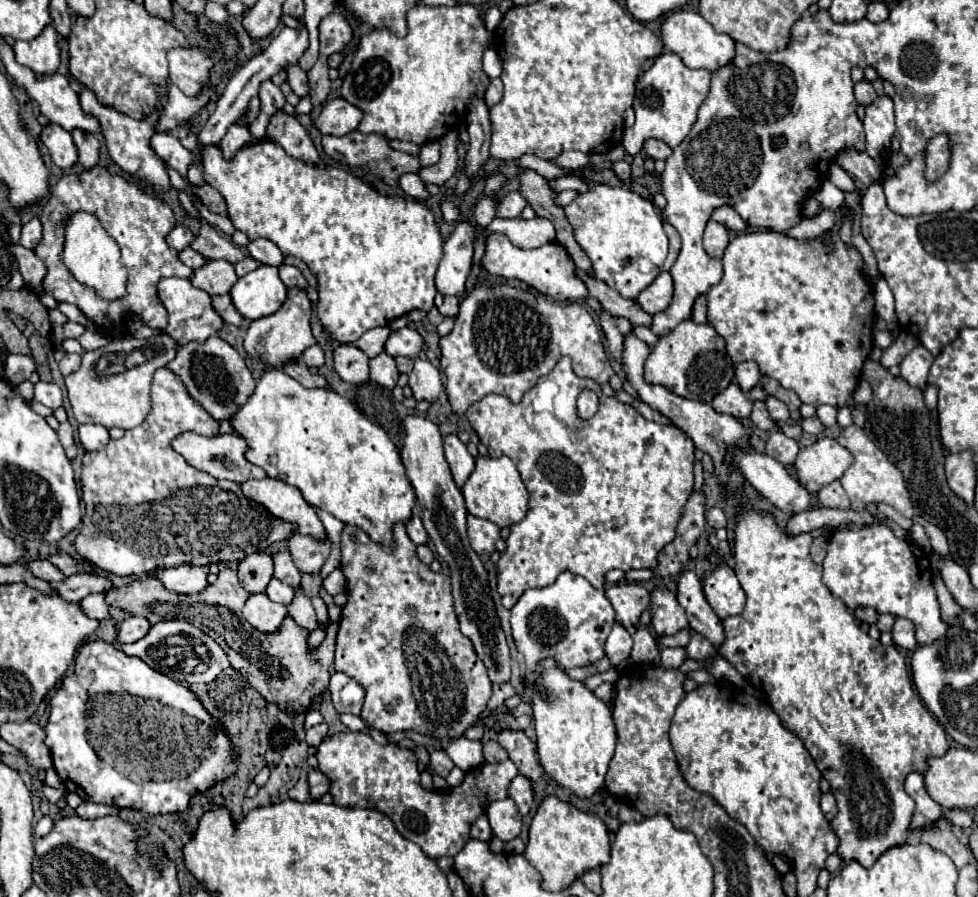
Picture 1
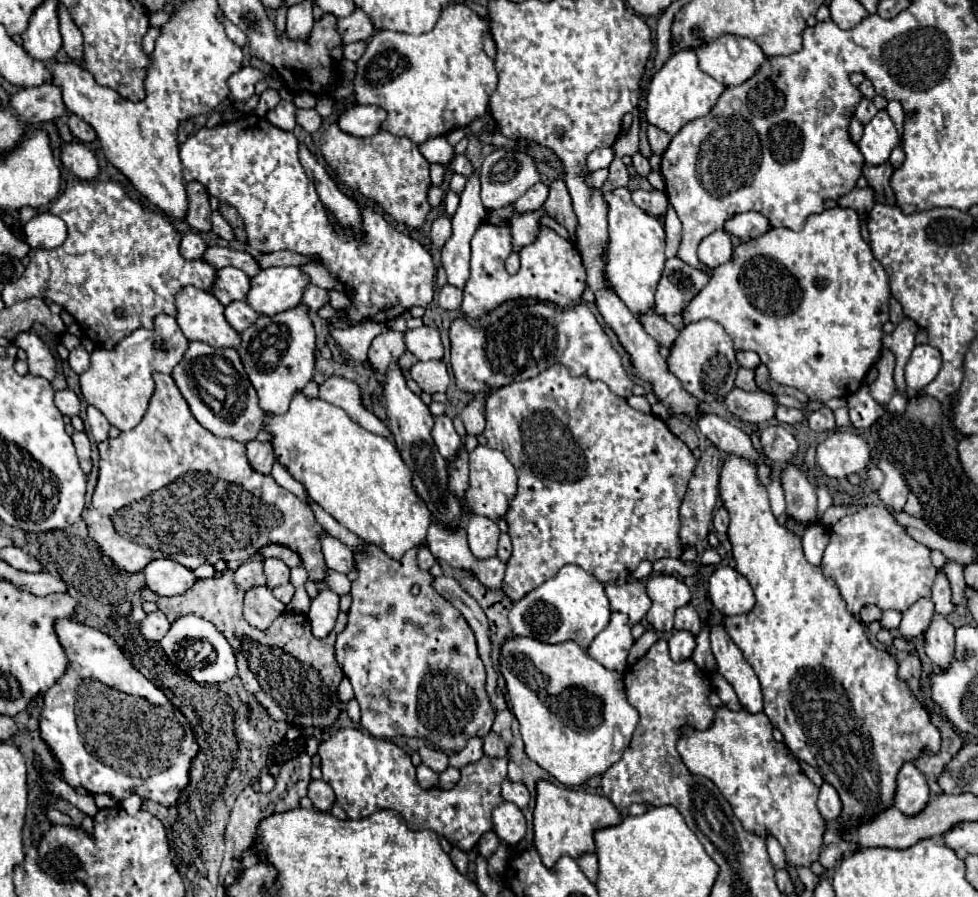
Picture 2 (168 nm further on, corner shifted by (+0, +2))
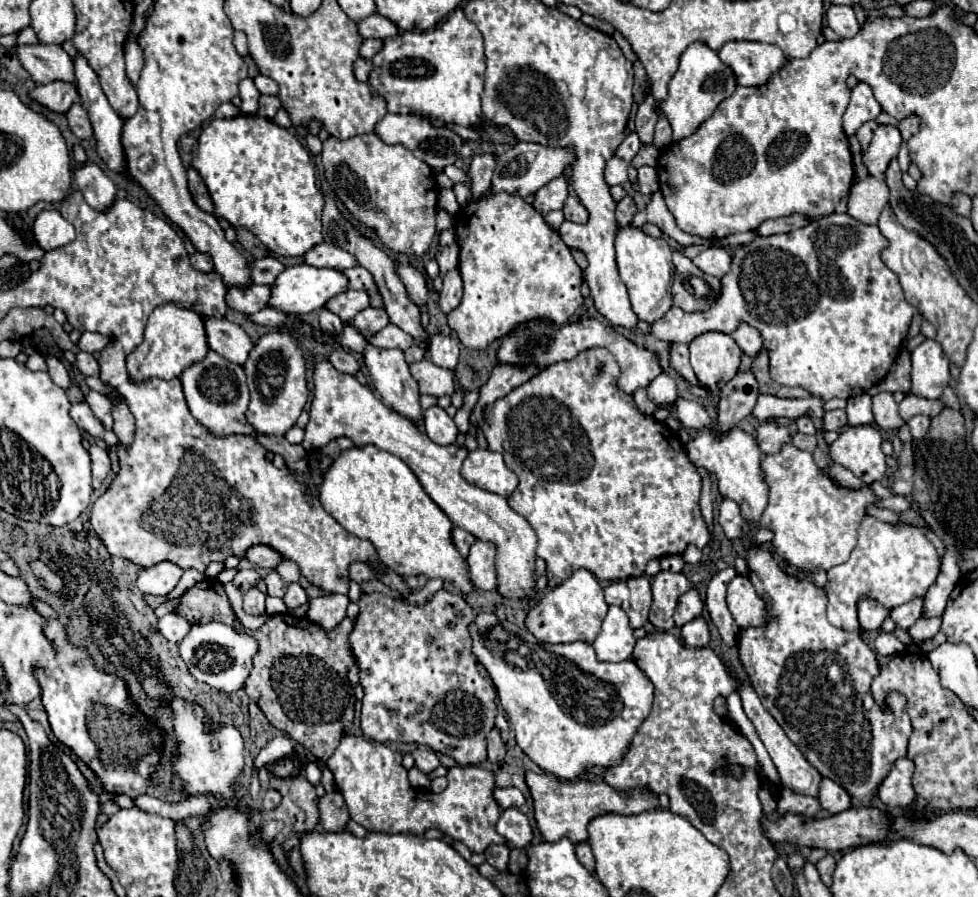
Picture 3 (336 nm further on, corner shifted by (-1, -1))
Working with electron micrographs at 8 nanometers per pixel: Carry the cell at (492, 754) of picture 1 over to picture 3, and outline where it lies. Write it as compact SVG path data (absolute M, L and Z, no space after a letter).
M492 729L492 731L486 735L486 739L488 739L488 761L490 761L490 763L502 761L504 755L506 755L506 747L504 747L504 743L502 743L502 739L500 739L500 731L498 731L498 729Z

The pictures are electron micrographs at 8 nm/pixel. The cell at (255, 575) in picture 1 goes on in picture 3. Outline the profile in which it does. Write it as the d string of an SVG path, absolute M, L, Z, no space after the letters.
M240 569L240 571L236 573L236 577L234 577L232 583L234 583L242 593L248 593L252 587L258 585L260 579L262 579L262 577L260 577L260 573L258 573L256 569Z

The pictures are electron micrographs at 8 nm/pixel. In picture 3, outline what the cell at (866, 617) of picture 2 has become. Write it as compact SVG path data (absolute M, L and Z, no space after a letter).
M860 601L858 605L858 621L860 621L860 627L866 629L866 631L878 631L882 621L888 617L888 609L884 609L878 601Z

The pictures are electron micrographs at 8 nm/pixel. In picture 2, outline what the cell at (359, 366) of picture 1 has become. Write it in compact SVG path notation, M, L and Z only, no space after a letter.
M361 322L359 326L349 326L349 328L353 328L353 330L329 326L329 336L341 346L341 350L349 358L353 358L359 364L365 364L371 340L377 334L383 334L387 330L387 326L383 322Z

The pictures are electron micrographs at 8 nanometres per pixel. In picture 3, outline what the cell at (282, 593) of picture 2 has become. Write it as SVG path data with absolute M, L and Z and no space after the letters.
M290 583L290 585L288 585L288 591L286 591L286 595L284 595L286 607L288 607L288 609L296 609L296 607L304 605L306 601L308 601L306 591L304 591L298 583Z

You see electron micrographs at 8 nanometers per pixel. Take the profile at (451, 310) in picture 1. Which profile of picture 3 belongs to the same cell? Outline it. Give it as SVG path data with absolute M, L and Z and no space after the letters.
M452 269L450 273L446 273L444 277L444 285L442 285L442 291L440 291L440 309L444 313L450 313L452 309L456 309L462 301L462 279L460 279L460 273L458 269Z

